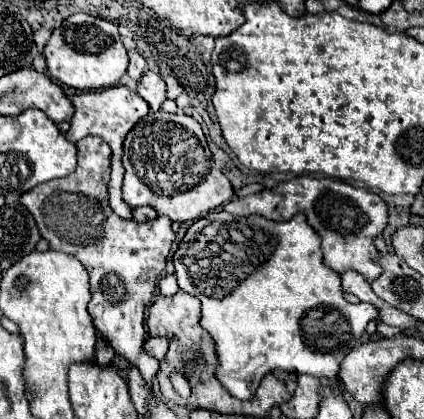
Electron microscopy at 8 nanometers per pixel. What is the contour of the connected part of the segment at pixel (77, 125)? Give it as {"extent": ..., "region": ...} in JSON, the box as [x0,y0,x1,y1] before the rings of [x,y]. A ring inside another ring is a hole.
{"extent":[64,86,148,218],"region":[[[112,86],[112,88],[106,88],[106,90],[96,90],[96,92],[80,92],[80,94],[74,94],[72,96],[72,104],[76,108],[72,120],[70,120],[70,130],[64,134],[66,140],[70,142],[78,142],[80,138],[84,136],[98,136],[102,140],[108,142],[112,150],[111,155],[111,172],[110,182],[108,182],[108,204],[110,208],[120,216],[120,218],[132,218],[132,210],[126,208],[124,200],[122,200],[122,192],[120,192],[120,186],[122,186],[122,162],[120,162],[120,156],[122,156],[122,142],[126,138],[126,134],[130,132],[130,128],[142,118],[148,114],[148,104],[144,98],[140,98],[134,90],[126,88],[126,86]]]}

